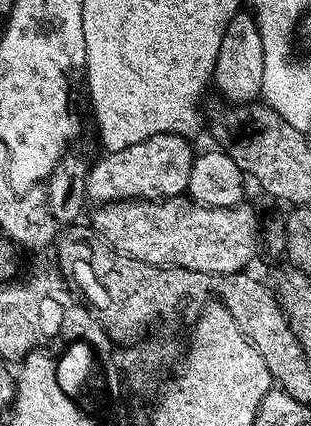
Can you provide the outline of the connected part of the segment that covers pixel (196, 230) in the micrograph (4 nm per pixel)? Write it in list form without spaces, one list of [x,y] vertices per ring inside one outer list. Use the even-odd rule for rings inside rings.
[[[178,195],[159,201],[109,201],[95,209],[90,226],[104,242],[121,254],[154,266],[234,274],[243,272],[260,249],[260,217],[247,203],[214,208]]]

